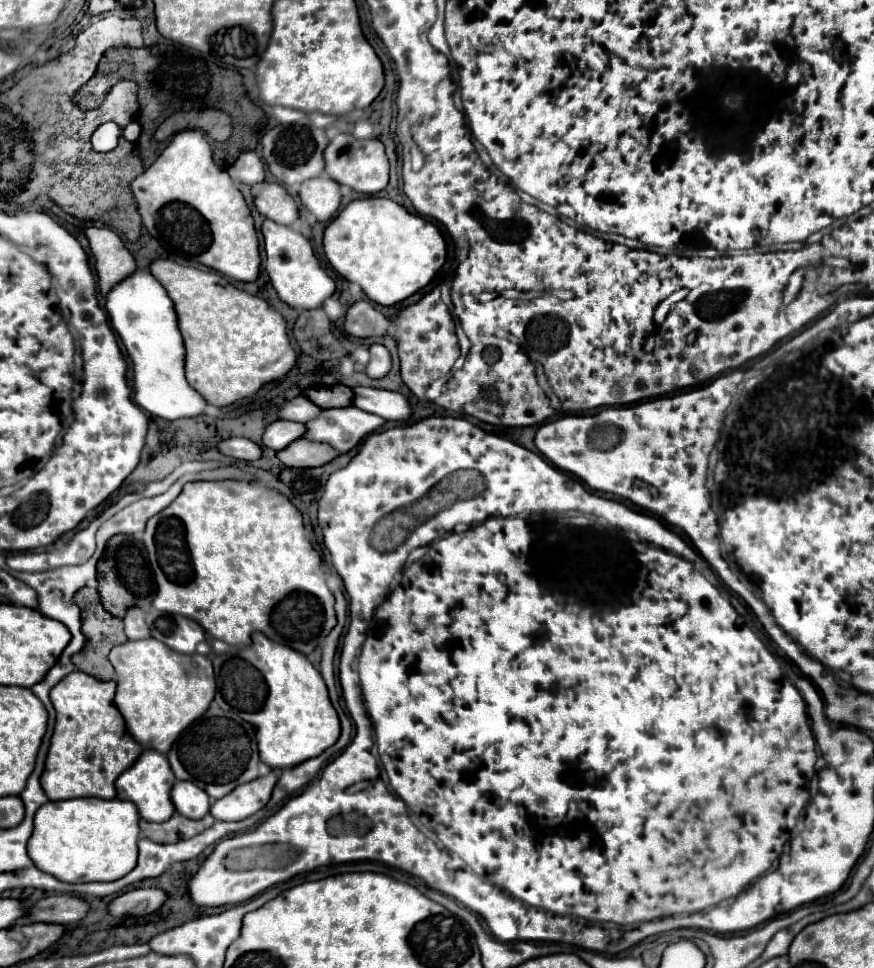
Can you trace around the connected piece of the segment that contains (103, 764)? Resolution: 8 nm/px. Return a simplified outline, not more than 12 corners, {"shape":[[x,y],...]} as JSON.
{"shape":[[82,671],[50,691],[50,801],[114,799],[140,757],[114,681]]}

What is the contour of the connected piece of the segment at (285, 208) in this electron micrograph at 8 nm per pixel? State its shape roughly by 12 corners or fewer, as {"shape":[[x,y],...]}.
{"shape":[[278,183],[252,187],[256,209],[280,225],[298,205]]}

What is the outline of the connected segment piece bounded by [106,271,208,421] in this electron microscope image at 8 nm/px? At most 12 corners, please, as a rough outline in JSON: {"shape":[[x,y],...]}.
{"shape":[[138,271],[106,297],[134,401],[176,421],[208,401],[186,381],[166,289]]}

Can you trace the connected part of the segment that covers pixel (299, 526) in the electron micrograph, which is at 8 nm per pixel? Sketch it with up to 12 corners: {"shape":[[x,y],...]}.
{"shape":[[236,479],[148,521],[152,605],[310,655],[336,625],[302,513]]}

